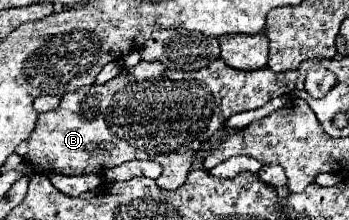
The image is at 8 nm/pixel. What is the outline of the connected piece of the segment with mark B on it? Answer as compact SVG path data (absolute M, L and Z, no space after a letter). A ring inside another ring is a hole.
M222 59L212 61L200 71L170 71L158 61L140 61L134 67L124 67L114 79L104 85L88 85L74 93L66 93L58 109L38 115L36 127L26 141L16 147L16 153L34 167L40 175L82 175L82 173L106 173L108 169L132 159L156 161L164 167L164 173L156 179L162 189L180 187L192 169L194 157L200 155L202 145L236 113L262 107L274 97L290 95L296 83L298 71L274 73L268 67L256 71L238 71L228 67Z

